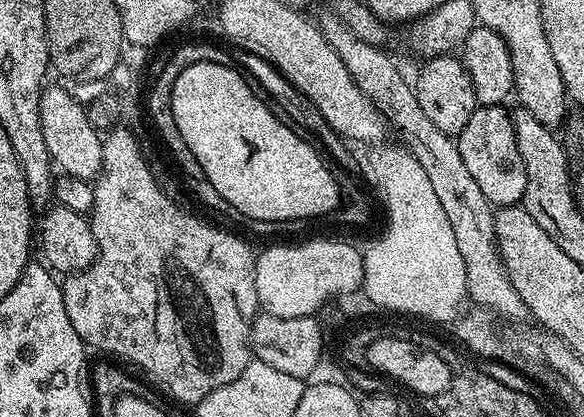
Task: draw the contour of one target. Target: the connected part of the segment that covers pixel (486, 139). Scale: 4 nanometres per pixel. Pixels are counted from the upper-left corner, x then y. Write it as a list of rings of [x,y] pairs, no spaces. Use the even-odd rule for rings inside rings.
[[[506,105],[480,106],[465,123],[465,128],[457,136],[461,161],[465,168],[477,180],[481,192],[485,192],[485,200],[492,207],[520,205],[525,196],[525,164],[521,160],[521,151],[517,149],[515,120],[512,111]]]

